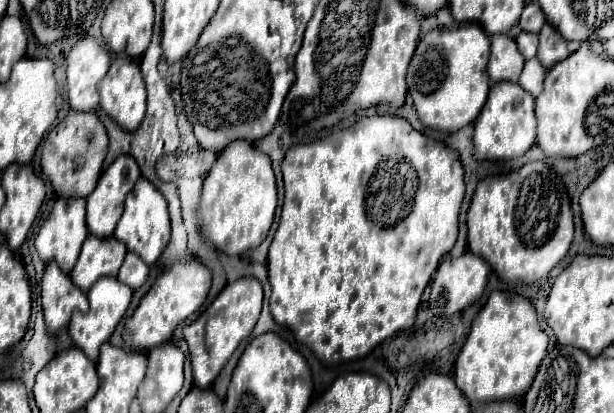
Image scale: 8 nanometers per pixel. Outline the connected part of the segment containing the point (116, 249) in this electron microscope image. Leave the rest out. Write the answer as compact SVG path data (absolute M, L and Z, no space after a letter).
M88 236L84 246L82 246L82 252L80 252L76 266L70 272L72 282L80 290L88 292L90 286L98 278L118 274L126 252L128 252L126 246L120 240L116 240L114 236L110 236L110 238Z

